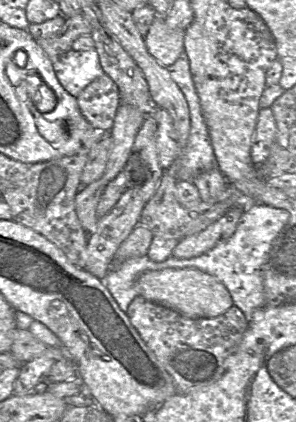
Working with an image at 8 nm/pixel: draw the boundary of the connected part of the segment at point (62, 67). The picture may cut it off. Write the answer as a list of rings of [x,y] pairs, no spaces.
[[[95,49],[70,50],[52,61],[52,65],[60,84],[74,97],[93,80],[105,74]]]

